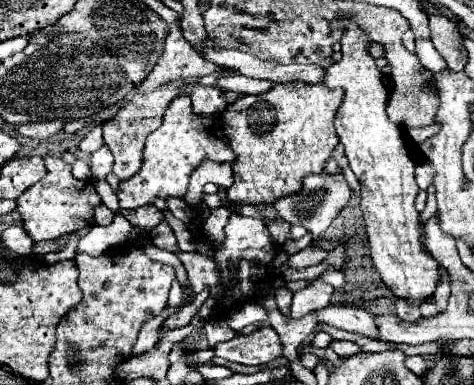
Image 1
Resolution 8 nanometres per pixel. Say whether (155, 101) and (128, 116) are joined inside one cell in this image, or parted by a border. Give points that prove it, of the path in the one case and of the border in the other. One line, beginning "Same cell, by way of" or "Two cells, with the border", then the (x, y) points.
Same cell, by way of (141, 112)

